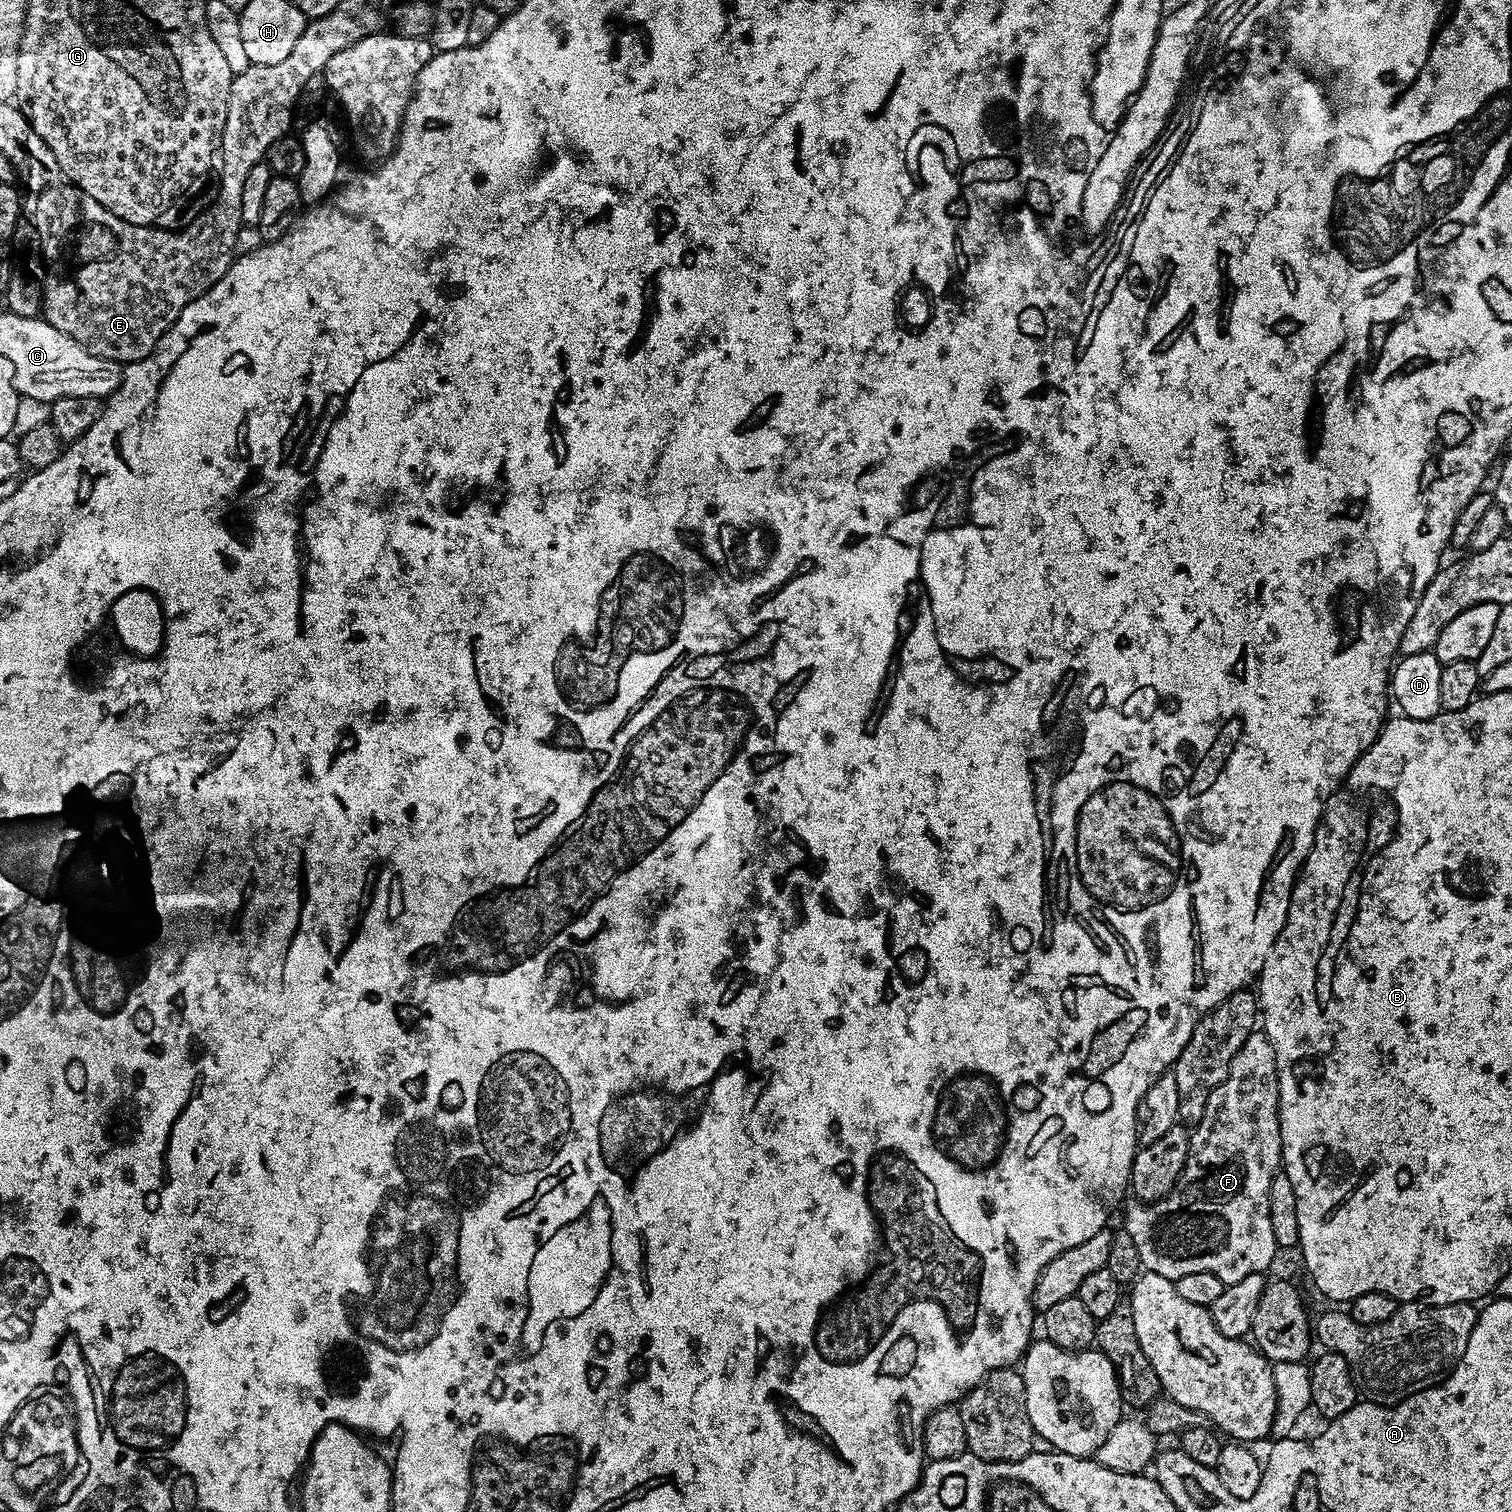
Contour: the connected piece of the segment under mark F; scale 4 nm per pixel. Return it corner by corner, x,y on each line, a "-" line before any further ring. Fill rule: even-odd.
1254,1030
1248,1035
1246,1042
1242,1042
1242,1050
1238,1050
1238,1054
1234,1054
1226,1078
1216,1087
1214,1094
1210,1094
1210,1098
1206,1098
1202,1118
1190,1132
1190,1150
1186,1154
1186,1166
1178,1178
1178,1182
1170,1190
1170,1194
1166,1194
1162,1200
1132,1202
1128,1208
1128,1213
1124,1216
1123,1231
1128,1232
1130,1238
1134,1238
1134,1246
1138,1246
1138,1258
1141,1265
1147,1271
1162,1274
1162,1278
1173,1282
1186,1274
1214,1274
1214,1278
1218,1278
1225,1286
1234,1282
1242,1282
1242,1278
1246,1278
1246,1274
1267,1273
1266,1270
1271,1266
1272,1259
1278,1254
1273,1227
1270,1226
1270,1188
1272,1179
1282,1168
1281,1150
1280,1091
1278,1090
1278,1070
1276,1069
1274,1046
1264,1031

